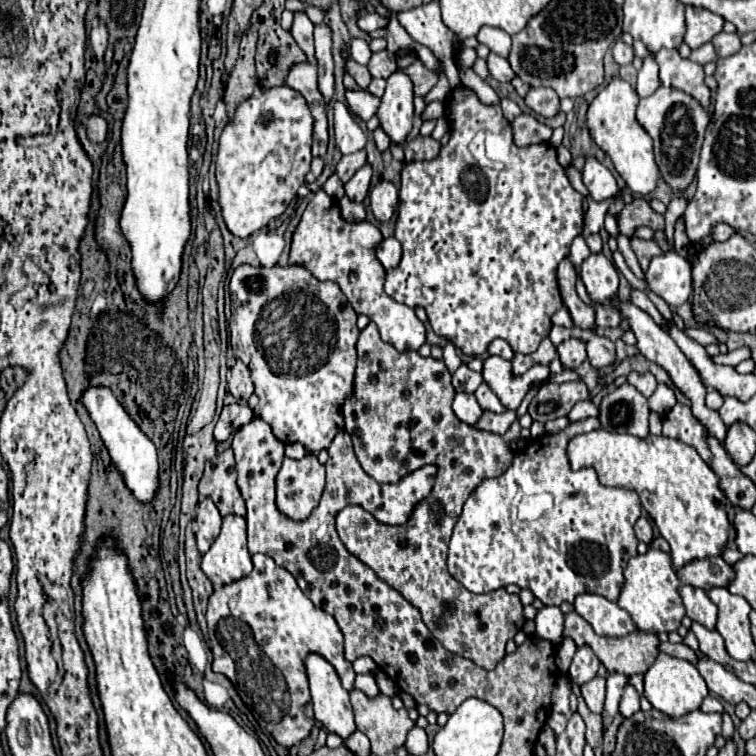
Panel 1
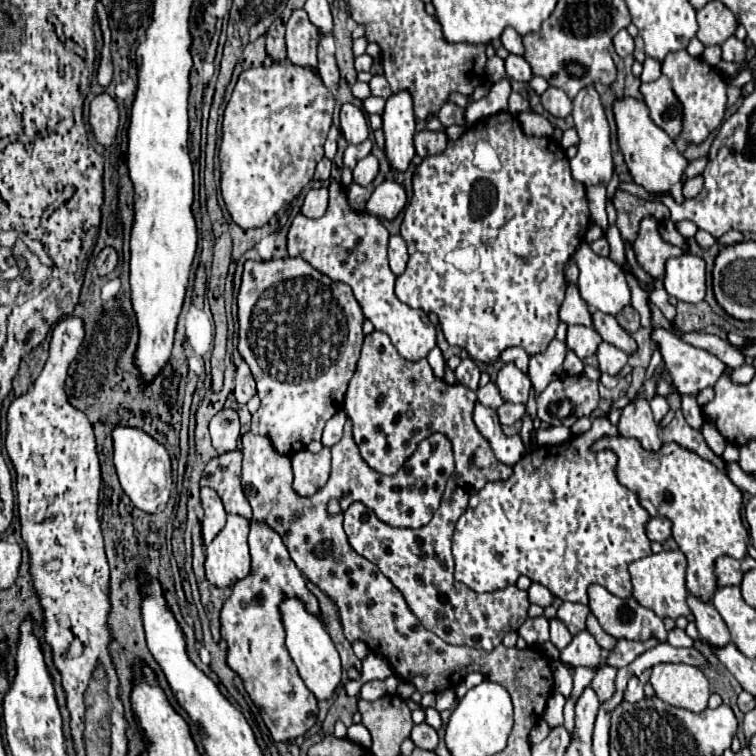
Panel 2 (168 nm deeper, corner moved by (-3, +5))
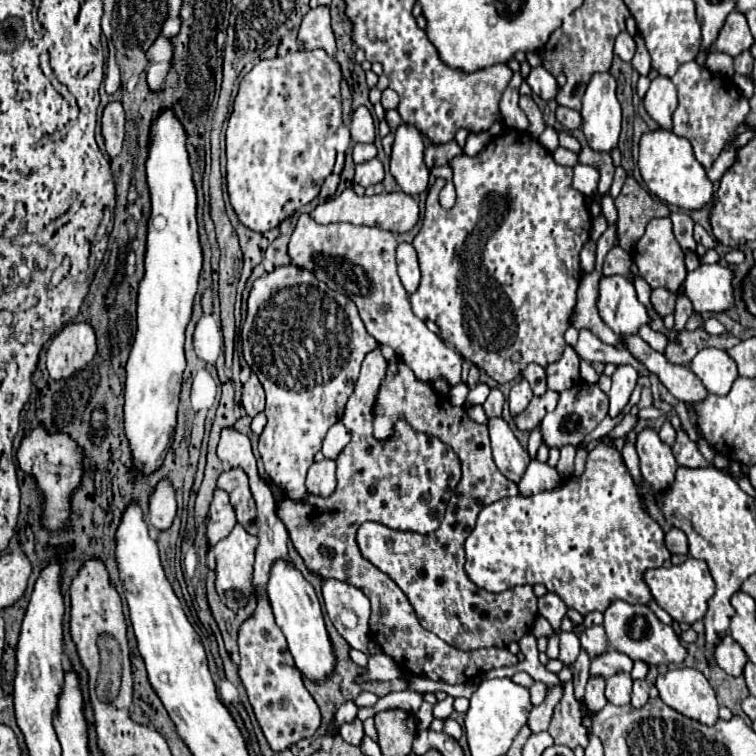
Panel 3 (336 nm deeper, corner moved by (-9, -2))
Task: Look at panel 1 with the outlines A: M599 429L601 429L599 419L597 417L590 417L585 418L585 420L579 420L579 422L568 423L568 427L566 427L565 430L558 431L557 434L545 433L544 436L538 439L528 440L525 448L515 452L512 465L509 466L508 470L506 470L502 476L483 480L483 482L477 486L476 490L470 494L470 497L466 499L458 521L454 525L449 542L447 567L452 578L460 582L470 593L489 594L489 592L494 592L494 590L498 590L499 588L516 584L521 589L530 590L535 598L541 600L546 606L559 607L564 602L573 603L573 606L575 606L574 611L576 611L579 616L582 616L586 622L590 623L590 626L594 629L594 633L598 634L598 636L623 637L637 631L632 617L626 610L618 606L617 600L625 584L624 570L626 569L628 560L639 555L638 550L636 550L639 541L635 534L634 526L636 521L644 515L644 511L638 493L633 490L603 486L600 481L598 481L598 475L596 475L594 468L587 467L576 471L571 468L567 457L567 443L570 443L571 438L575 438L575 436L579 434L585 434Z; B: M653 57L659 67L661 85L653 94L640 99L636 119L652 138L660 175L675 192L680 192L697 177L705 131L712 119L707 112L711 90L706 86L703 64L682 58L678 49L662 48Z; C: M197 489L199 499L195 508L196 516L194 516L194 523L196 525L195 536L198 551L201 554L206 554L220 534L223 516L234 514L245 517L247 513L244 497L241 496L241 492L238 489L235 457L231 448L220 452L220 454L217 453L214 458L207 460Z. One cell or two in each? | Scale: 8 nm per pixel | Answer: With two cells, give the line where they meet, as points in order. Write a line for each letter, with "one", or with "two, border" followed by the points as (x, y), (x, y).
A: two, border (616, 602), (607, 599), (599, 593), (586, 591), (580, 593), (573, 603)
B: two, border (661, 85), (685, 91), (706, 109)
C: two, border (199, 497), (208, 497), (222, 517)

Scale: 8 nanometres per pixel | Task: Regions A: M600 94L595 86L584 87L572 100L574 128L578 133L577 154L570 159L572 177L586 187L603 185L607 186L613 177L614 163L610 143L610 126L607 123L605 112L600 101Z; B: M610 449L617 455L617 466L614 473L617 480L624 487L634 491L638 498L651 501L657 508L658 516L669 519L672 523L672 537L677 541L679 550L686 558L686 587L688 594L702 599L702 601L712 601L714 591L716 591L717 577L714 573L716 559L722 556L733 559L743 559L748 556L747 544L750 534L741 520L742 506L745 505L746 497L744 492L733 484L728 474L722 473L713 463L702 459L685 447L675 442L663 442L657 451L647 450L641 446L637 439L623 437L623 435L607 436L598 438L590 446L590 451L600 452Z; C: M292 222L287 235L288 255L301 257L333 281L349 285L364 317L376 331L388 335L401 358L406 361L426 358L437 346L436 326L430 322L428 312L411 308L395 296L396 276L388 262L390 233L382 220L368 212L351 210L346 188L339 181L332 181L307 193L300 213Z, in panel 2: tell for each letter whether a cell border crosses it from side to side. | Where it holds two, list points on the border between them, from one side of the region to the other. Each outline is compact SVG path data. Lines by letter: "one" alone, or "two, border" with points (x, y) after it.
A: one
B: one
C: two, border (327, 185), (327, 206), (324, 212), (320, 216), (315, 217), (309, 217), (300, 212)

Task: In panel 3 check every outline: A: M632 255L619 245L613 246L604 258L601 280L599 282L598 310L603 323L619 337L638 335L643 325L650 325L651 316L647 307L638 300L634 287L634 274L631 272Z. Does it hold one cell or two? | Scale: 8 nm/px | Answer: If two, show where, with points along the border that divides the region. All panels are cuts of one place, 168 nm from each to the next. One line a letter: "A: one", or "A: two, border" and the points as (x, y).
A: two, border (603, 276), (620, 274), (633, 283)

